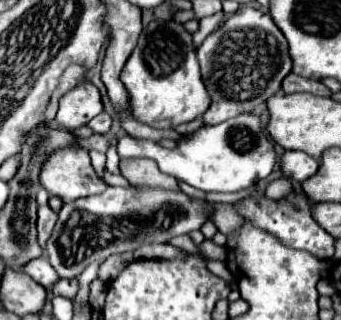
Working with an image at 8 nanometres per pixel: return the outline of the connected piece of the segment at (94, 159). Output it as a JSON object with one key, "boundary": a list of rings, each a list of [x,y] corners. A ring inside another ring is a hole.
{"boundary":[[[89,151],[91,164],[96,171],[97,176],[104,181],[104,169],[106,165],[106,156],[103,153],[97,151]]]}

